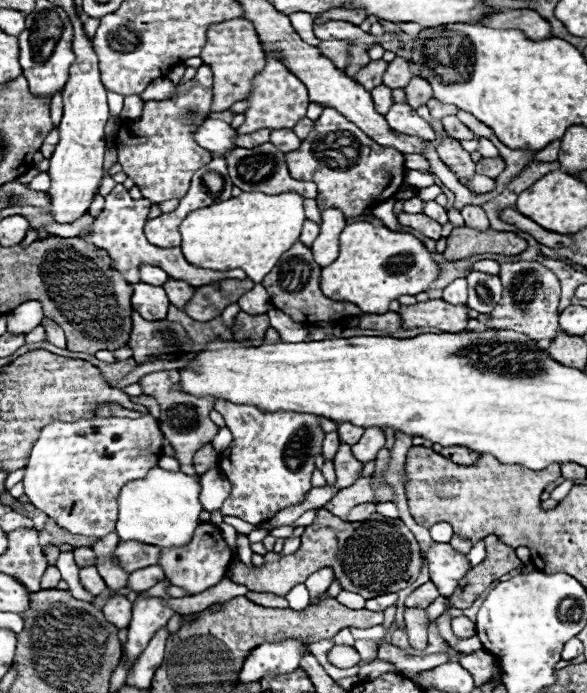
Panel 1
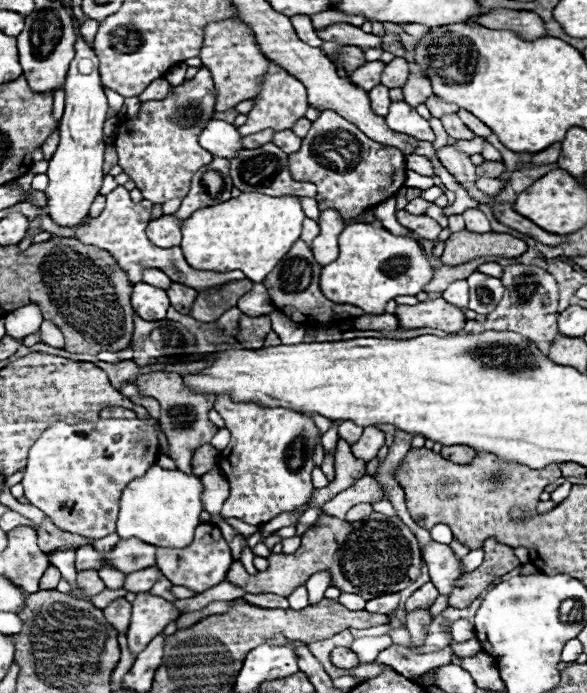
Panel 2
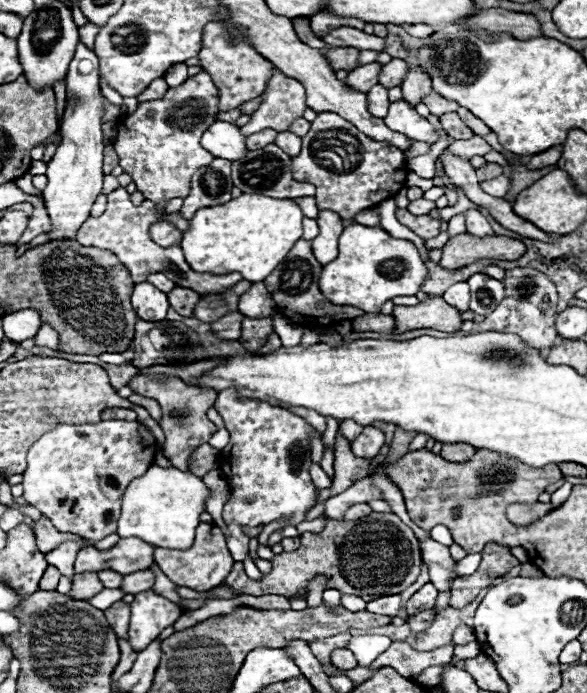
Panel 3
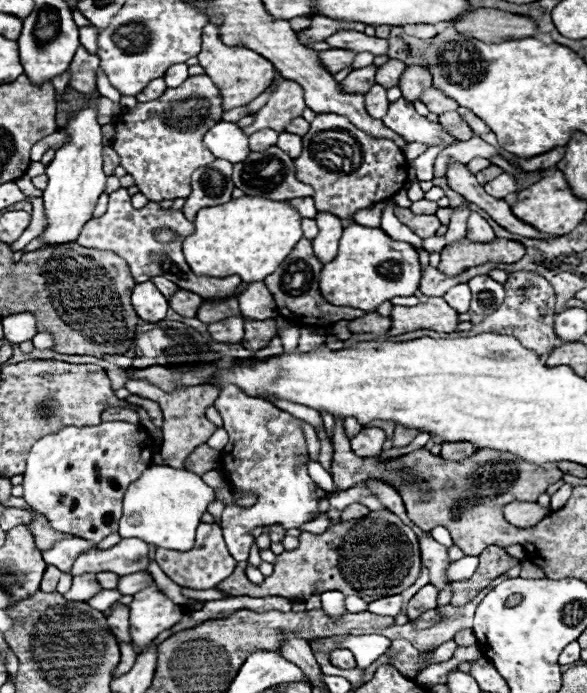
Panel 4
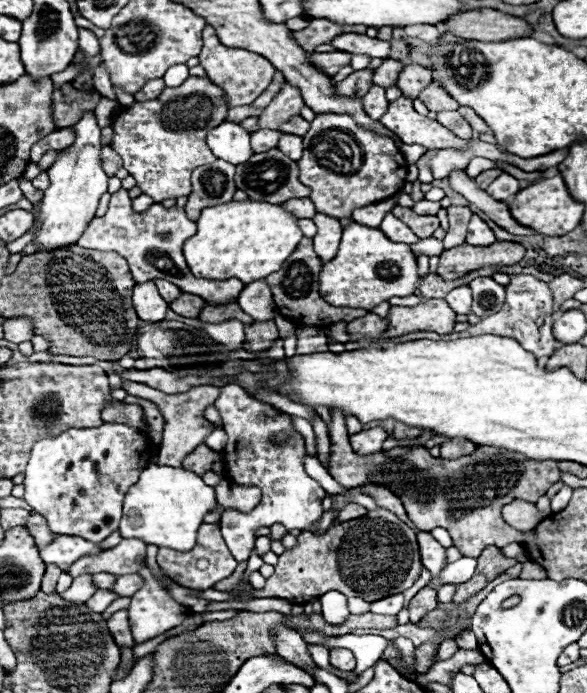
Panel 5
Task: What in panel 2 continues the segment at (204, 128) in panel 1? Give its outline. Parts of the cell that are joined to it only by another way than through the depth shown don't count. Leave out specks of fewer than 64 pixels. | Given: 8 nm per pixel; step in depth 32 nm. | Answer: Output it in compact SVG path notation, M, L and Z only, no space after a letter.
M210 120L200 136L198 136L198 142L202 148L206 148L212 156L220 156L220 158L232 158L236 156L238 150L242 150L242 144L240 144L240 134L238 130L224 122L224 120Z

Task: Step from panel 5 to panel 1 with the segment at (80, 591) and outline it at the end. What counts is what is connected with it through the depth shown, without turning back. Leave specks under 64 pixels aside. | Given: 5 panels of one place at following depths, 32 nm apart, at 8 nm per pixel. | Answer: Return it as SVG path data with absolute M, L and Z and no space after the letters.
M88 566L88 568L82 568L82 570L80 570L80 582L82 582L84 588L90 590L90 594L94 594L94 596L98 596L98 594L102 594L102 592L106 590L104 580L100 578L100 574L98 574L98 570L96 570L94 566Z

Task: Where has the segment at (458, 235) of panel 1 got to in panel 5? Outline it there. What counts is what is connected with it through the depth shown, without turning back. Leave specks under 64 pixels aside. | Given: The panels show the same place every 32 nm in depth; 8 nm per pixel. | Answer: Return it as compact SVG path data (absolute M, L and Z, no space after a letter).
M496 240L492 246L472 246L468 242L444 250L436 272L444 280L456 280L470 270L484 266L512 266L524 258L524 246L516 242Z

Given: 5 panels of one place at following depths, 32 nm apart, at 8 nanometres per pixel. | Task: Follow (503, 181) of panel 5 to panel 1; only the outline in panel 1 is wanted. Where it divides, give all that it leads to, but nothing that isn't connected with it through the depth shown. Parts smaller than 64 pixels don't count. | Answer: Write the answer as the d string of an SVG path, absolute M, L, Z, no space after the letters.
M474 174L470 180L468 180L468 188L476 194L484 194L484 192L490 192L494 190L494 180L488 178L488 176L482 176L482 174Z

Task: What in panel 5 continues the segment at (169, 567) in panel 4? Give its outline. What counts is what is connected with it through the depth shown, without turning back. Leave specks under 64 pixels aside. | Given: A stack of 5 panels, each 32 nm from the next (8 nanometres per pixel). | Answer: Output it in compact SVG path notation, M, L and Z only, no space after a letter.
M202 524L198 528L198 542L192 550L178 552L178 550L170 550L170 548L160 548L158 550L158 564L180 586L192 588L192 590L208 590L216 582L228 578L234 572L238 562L228 552L228 548L224 544L224 538L220 534L220 526L218 524Z

